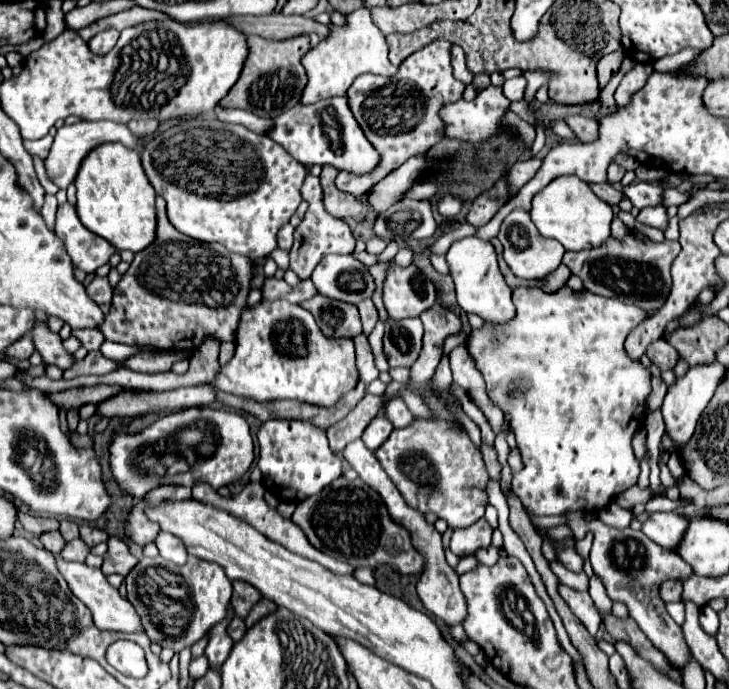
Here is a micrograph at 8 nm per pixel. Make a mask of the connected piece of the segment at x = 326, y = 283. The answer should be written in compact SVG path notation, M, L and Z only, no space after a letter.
M352 254L326 256L326 260L322 260L314 270L312 282L318 294L354 306L358 306L362 300L372 298L376 290L368 268Z

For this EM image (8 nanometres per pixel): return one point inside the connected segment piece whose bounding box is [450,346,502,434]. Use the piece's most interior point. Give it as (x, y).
(466, 375)

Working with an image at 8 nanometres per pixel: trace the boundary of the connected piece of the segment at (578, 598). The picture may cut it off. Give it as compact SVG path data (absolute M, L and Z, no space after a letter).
M558 584L558 592L566 600L566 604L570 606L572 614L586 626L590 636L596 636L598 626L600 626L600 616L598 616L598 608L594 606L590 594L572 590L572 588L564 586L564 584Z

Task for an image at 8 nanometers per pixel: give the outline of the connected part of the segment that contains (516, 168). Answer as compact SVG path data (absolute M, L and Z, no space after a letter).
M532 158L528 162L516 162L510 170L510 176L508 176L510 188L512 190L522 188L522 184L526 184L530 178L534 178L534 174L538 172L540 166L542 166L542 158Z

